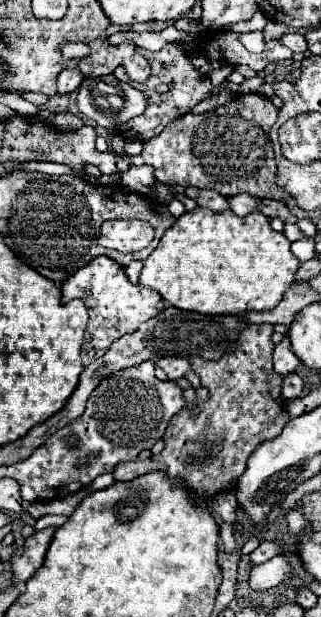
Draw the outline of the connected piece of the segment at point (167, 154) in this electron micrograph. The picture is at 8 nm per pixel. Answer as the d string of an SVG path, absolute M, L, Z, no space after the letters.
M240 94L230 104L224 104L212 112L184 114L172 120L160 136L144 144L144 150L142 150L144 164L150 164L154 168L154 178L164 184L206 188L226 198L246 192L256 198L274 198L292 206L290 196L276 186L276 162L274 162L272 142L268 136L272 124L276 122L276 116L278 116L278 108L274 108L274 104L262 94Z

